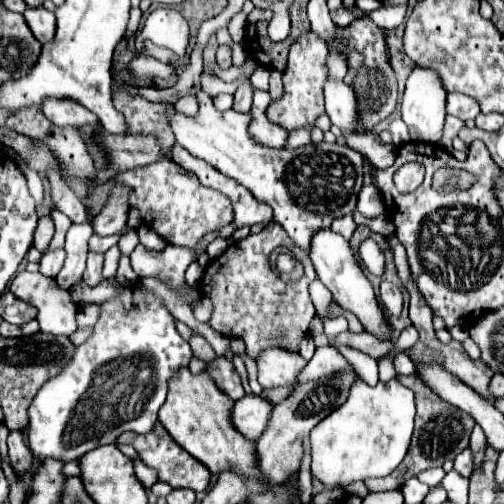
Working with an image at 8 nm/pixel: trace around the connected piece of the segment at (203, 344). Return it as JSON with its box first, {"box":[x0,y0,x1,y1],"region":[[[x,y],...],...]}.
{"box":[189,332,215,360],"region":[[[193,332],[191,340],[189,340],[189,346],[195,350],[193,352],[195,358],[201,358],[201,360],[213,360],[215,358],[215,352],[211,350],[211,344],[203,336],[199,336],[197,332]]]}

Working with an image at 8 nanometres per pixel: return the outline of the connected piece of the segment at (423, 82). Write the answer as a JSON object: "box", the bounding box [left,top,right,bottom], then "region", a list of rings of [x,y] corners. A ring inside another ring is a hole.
{"box":[401,66,445,144],"region":[[[419,66],[407,78],[407,88],[401,100],[401,118],[409,128],[411,142],[427,142],[437,144],[443,134],[443,120],[445,120],[445,90],[439,86],[439,78],[431,74],[431,70],[423,70]]]}

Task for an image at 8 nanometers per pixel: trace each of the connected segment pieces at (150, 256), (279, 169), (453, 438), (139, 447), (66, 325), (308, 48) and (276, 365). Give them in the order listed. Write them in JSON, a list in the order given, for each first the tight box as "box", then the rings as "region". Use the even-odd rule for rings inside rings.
[{"box":[130,222,237,288],"region":[[[231,222],[227,226],[223,226],[223,230],[217,230],[213,234],[207,234],[195,250],[187,250],[181,246],[171,246],[167,244],[165,252],[155,254],[153,250],[147,250],[145,246],[138,244],[130,254],[131,268],[135,270],[135,274],[141,276],[159,276],[165,282],[169,282],[173,288],[179,288],[185,284],[185,270],[187,266],[195,260],[195,256],[199,252],[203,252],[209,242],[213,242],[217,236],[231,236],[237,230],[237,226]]]},{"box":[167,92,363,250],"region":[[[199,92],[197,116],[185,116],[171,104],[167,106],[167,122],[175,134],[177,144],[187,148],[195,158],[209,162],[221,174],[249,188],[255,198],[261,198],[261,202],[267,202],[273,208],[273,218],[305,250],[309,250],[311,234],[315,230],[327,228],[335,218],[353,212],[357,194],[363,186],[363,156],[347,144],[321,142],[307,144],[293,152],[285,148],[267,150],[251,142],[247,134],[247,122],[251,118],[249,114],[239,114],[235,110],[221,112],[213,106],[213,100],[205,92]],[[293,160],[295,180],[291,172]]]},{"box":[367,376,473,490],"region":[[[397,376],[399,382],[415,382],[411,384],[415,392],[415,406],[417,406],[417,416],[415,416],[415,430],[411,438],[411,446],[403,462],[385,478],[375,478],[367,480],[367,488],[373,490],[397,490],[405,484],[405,480],[417,476],[419,472],[433,468],[433,466],[443,466],[445,460],[453,460],[467,444],[469,444],[469,434],[473,430],[473,418],[469,414],[463,414],[463,410],[451,406],[449,402],[443,402],[429,386],[423,384],[421,378],[417,376]]]},{"box":[117,422,211,492],"region":[[[157,422],[155,424],[155,430],[151,430],[151,434],[147,436],[139,436],[139,434],[121,434],[117,438],[117,444],[129,444],[137,450],[137,454],[141,456],[141,460],[155,468],[159,472],[159,480],[167,482],[171,488],[191,488],[195,492],[205,492],[207,486],[209,486],[209,480],[211,480],[211,472],[207,470],[207,466],[203,466],[197,458],[193,458],[189,452],[185,452],[171,436],[169,432]]]},{"box":[9,270,77,336],"region":[[[21,270],[13,280],[9,290],[23,302],[31,304],[37,308],[37,322],[41,326],[41,332],[55,334],[55,336],[71,336],[77,330],[77,306],[71,300],[69,290],[59,288],[59,284],[53,278],[47,278],[43,274],[31,274],[27,270]]]},{"box":[265,34,329,132],"region":[[[305,34],[303,38],[299,38],[299,42],[295,42],[295,46],[291,46],[289,64],[287,64],[287,70],[283,72],[285,92],[279,100],[267,106],[265,116],[269,122],[279,124],[287,132],[293,132],[299,128],[311,130],[315,126],[315,120],[325,112],[323,84],[327,80],[327,66],[325,66],[327,52],[329,52],[327,44],[321,38],[315,38],[315,34]]]},{"box":[257,348,307,388],"region":[[[265,348],[257,358],[257,380],[263,388],[293,384],[299,370],[307,364],[299,354],[283,348]]]}]

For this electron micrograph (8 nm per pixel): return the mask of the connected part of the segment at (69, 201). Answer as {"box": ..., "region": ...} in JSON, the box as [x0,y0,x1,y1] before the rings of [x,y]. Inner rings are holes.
{"box":[48,170,88,224],"region":[[[51,170],[48,179],[51,185],[52,203],[75,224],[88,222],[86,209],[73,191],[65,184],[60,174]]]}

